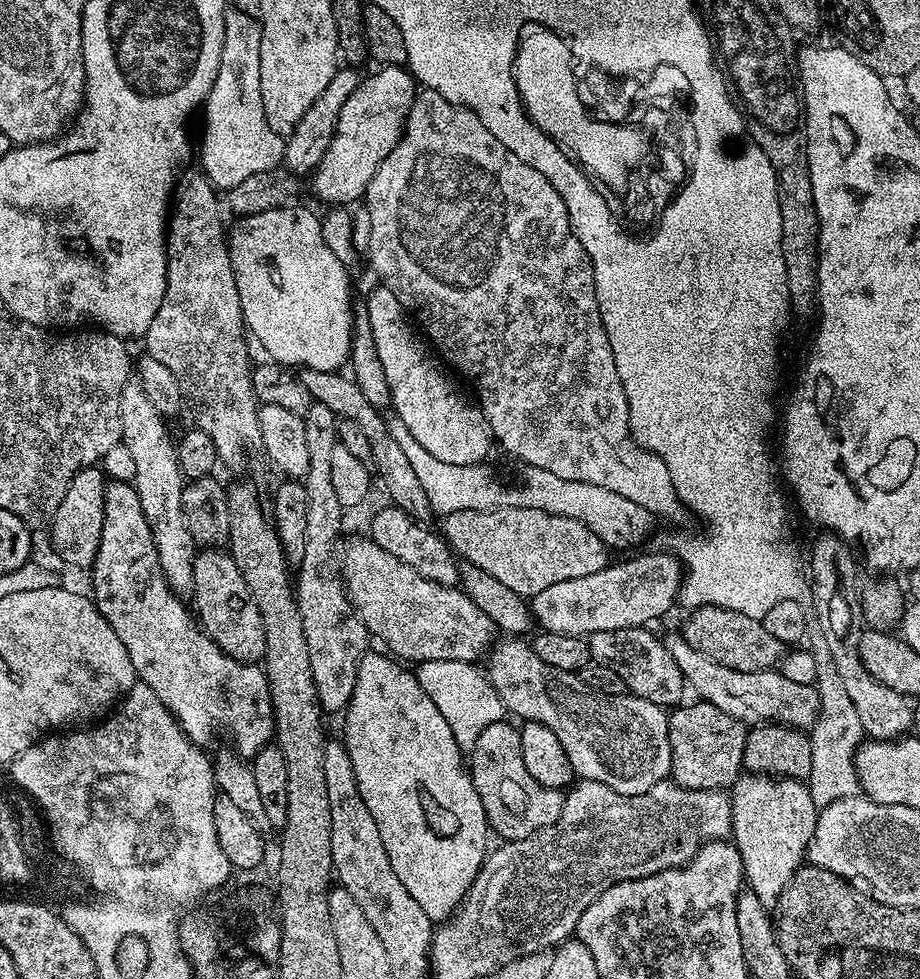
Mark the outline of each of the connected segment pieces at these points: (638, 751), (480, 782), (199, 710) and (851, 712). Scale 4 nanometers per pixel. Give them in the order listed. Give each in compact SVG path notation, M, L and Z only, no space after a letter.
M504 638L500 645L487 653L488 668L486 675L494 686L498 698L505 709L521 721L533 720L542 722L542 726L550 726L562 742L562 750L570 757L573 773L580 780L602 782L602 786L610 786L618 794L633 796L650 790L650 786L669 779L672 771L670 758L670 734L668 733L668 712L661 705L646 702L646 698L638 698L631 694L622 696L605 696L580 681L575 672L558 670L554 666L546 666L538 654L534 654L531 643L524 638Z
M507 719L499 720L478 734L478 742L474 742L470 750L470 771L474 790L478 790L478 798L482 798L482 810L488 819L489 829L511 842L558 822L564 798L558 798L561 789L542 786L530 778L526 762L522 762L519 727L508 723Z
M112 480L104 489L104 521L102 522L102 542L98 542L98 554L94 558L90 569L92 575L92 592L91 599L96 605L96 609L106 618L106 622L110 622L110 626L114 630L114 634L118 634L118 638L122 642L122 646L126 646L126 654L130 654L130 662L134 662L134 670L139 683L150 686L150 690L154 690L154 694L158 694L158 698L163 702L170 711L172 717L180 723L180 728L188 735L194 744L208 746L208 743L216 736L216 731L221 728L222 731L228 732L228 736L233 740L235 751L239 752L245 758L251 758L256 755L260 748L265 748L273 739L276 731L276 719L272 713L272 699L270 698L270 686L268 678L264 675L263 667L259 663L243 664L241 660L235 660L226 655L216 643L205 634L203 628L194 619L193 613L190 611L189 605L183 604L181 597L173 592L172 587L165 582L162 574L162 566L158 562L158 550L154 546L154 534L150 534L150 526L146 522L146 514L142 514L142 502L138 502L138 494L136 488L131 482L126 480Z
M813 654L814 666L818 671L815 687L819 694L819 714L809 733L812 748L811 772L806 783L817 809L822 809L844 797L859 795L861 786L857 777L855 756L856 749L863 744L865 735L858 710L855 709L854 702L844 687L834 657L831 654Z

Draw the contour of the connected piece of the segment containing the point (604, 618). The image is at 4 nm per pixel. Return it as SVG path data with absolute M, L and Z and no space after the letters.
M655 550L621 564L609 563L598 574L586 574L586 578L574 578L566 582L554 582L538 595L531 597L533 621L543 631L567 636L587 638L602 630L643 628L651 620L664 616L676 604L680 595L685 570L680 560L671 552Z

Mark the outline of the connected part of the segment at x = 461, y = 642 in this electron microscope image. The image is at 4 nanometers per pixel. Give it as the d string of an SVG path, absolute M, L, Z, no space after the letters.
M372 539L352 540L342 548L342 563L339 565L340 574L344 582L344 591L348 593L348 600L368 627L369 633L376 636L385 644L393 657L401 661L421 660L466 660L476 662L485 655L489 645L493 643L494 629L490 618L474 606L474 602L459 587L430 582L430 578L422 578L414 566L406 566L394 558L394 554L386 554L382 546L378 546Z

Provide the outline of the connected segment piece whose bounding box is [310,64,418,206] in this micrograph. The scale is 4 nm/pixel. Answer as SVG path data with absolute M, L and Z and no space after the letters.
M383 65L373 76L365 75L358 90L346 98L338 126L326 154L311 173L312 192L324 206L352 206L368 191L370 182L382 162L398 146L408 121L412 104L418 95L418 81L407 67Z

